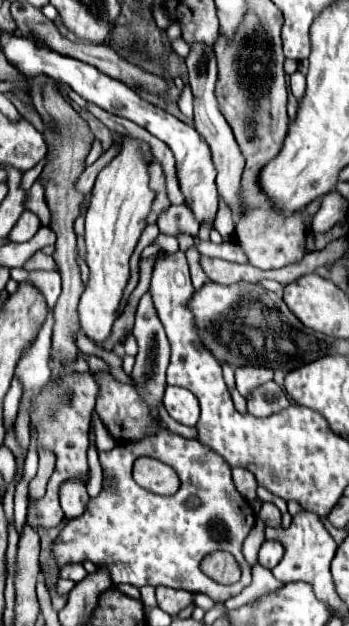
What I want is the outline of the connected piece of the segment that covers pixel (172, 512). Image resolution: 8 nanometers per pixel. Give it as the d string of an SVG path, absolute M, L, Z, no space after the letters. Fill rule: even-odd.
M164 429L156 437L142 439L134 445L116 445L110 451L102 451L100 465L104 471L104 487L102 487L100 495L88 503L88 511L82 517L68 521L64 525L64 529L58 533L58 537L54 539L52 559L58 567L64 567L68 563L92 561L94 565L110 571L114 585L120 585L120 583L130 583L134 587L166 585L172 589L186 589L190 593L206 593L214 601L226 601L226 599L234 597L236 593L240 593L246 585L250 585L252 567L246 563L246 559L242 555L242 541L254 527L256 517L254 517L254 509L250 507L250 503L234 487L234 481L230 475L230 465L222 457L216 457L216 453L212 453L212 449L204 449L204 445L200 445L200 441L196 441L196 439L184 439L184 437L174 435L172 431ZM140 455L156 455L156 459L174 467L174 471L180 477L178 493L164 497L164 495L156 495L152 491L146 491L144 487L140 487L132 477L132 463ZM190 497L198 497L200 505L188 507ZM218 549L230 551L238 559L238 563L242 567L242 577L238 583L222 585L222 583L212 581L210 577L206 577L200 571L200 561L208 553L218 551Z

